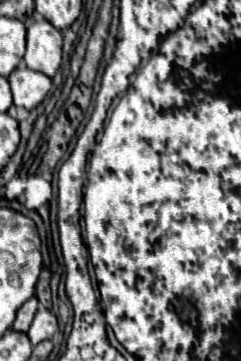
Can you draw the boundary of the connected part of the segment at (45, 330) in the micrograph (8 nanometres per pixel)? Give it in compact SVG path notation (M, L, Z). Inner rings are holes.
M38 306L38 312L32 320L32 326L28 330L28 338L32 344L38 344L42 340L48 340L52 338L52 334L58 330L58 322L56 322L56 316L46 308L46 306Z

